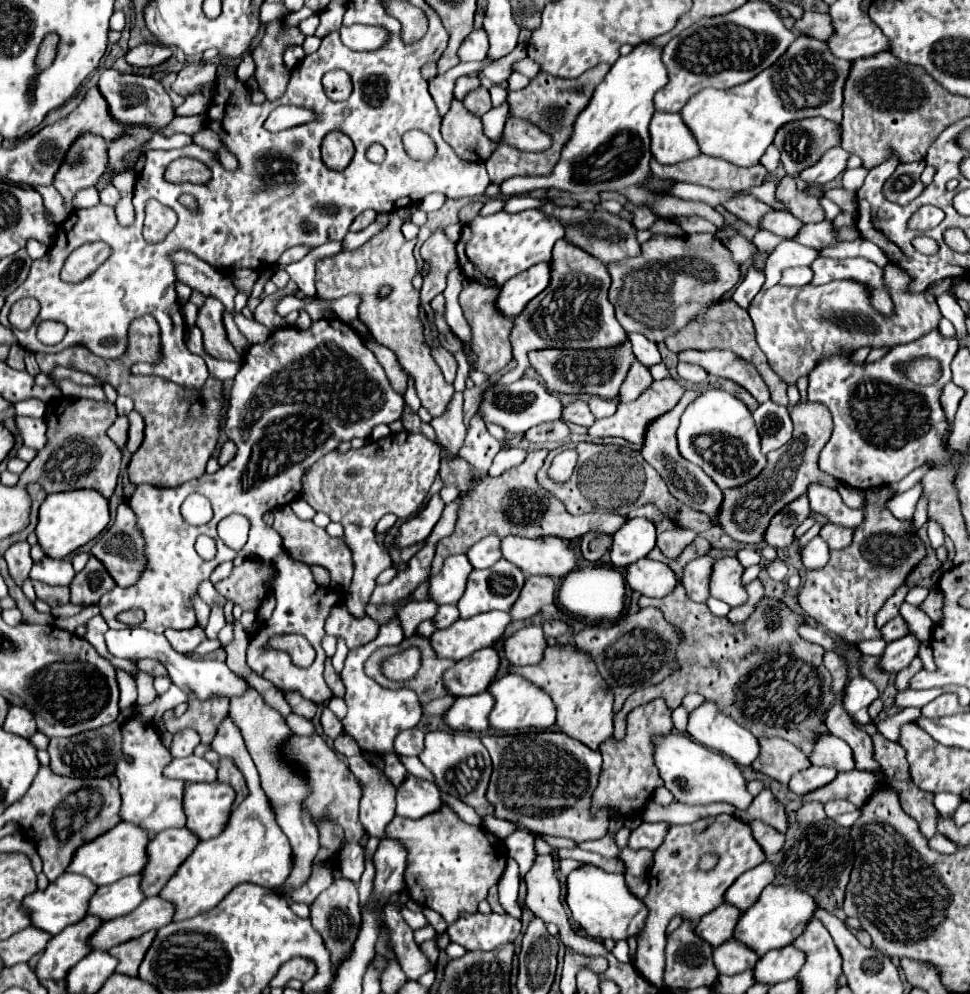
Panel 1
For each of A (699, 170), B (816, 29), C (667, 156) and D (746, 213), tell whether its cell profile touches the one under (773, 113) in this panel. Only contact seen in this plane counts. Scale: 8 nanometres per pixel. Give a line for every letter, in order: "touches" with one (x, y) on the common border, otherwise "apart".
A: touches (728, 161)
B: touches (812, 38)
C: touches (690, 132)
D: apart

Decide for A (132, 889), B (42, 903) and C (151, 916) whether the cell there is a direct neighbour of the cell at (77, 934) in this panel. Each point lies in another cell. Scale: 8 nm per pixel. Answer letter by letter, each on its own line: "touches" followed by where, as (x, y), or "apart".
A: touches (95, 915)
B: touches (68, 925)
C: touches (90, 935)

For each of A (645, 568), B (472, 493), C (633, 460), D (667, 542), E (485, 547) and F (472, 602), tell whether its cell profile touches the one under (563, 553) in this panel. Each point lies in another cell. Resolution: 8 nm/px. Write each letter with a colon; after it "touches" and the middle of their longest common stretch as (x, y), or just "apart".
A: apart
B: touches (538, 537)
C: apart
D: apart
E: touches (500, 549)
F: touches (515, 565)

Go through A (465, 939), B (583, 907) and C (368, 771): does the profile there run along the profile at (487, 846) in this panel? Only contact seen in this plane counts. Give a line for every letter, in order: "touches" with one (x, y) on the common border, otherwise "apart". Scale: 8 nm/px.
A: touches (460, 914)
B: apart
C: touches (387, 824)

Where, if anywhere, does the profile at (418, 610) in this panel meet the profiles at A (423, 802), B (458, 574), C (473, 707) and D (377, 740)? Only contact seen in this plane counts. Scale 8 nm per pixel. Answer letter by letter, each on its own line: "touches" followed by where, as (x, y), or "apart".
A: apart
B: touches (433, 601)
C: apart
D: touches (400, 626)

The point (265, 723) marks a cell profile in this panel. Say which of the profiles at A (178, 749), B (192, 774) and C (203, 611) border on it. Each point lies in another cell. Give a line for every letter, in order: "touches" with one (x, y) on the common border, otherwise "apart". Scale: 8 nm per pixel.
A: apart
B: apart
C: apart

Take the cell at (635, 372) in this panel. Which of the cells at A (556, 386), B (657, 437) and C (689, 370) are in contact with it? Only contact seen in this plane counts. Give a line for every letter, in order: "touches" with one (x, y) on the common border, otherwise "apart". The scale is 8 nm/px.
A: touches (624, 378)
B: apart
C: apart

